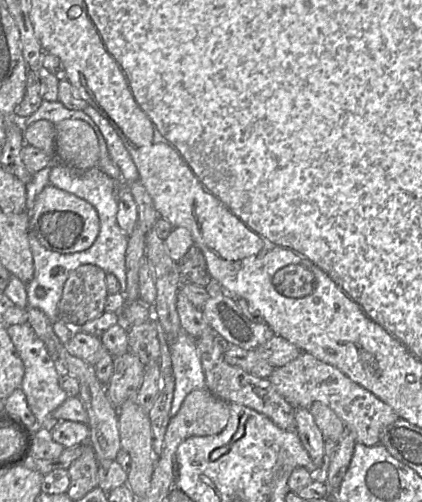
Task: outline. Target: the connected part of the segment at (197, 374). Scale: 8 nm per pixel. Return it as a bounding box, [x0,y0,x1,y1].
[170,331,206,418]

